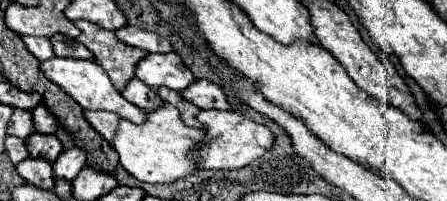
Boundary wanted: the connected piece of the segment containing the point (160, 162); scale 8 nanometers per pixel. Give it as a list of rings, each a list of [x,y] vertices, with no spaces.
[[[161,105],[155,111],[145,113],[147,119],[141,125],[121,119],[113,137],[113,149],[119,153],[119,163],[135,179],[145,183],[169,183],[181,179],[197,169],[189,153],[203,141],[203,131],[183,125],[173,105]]]

